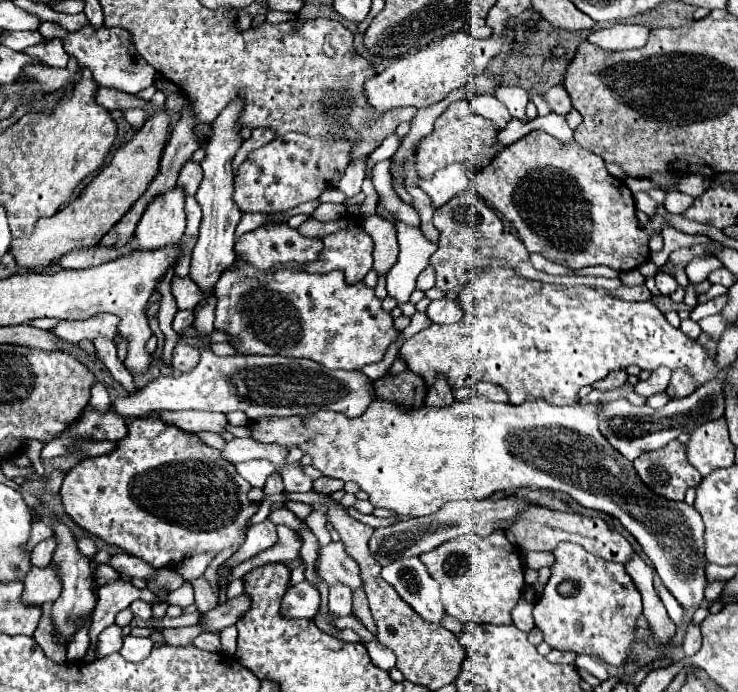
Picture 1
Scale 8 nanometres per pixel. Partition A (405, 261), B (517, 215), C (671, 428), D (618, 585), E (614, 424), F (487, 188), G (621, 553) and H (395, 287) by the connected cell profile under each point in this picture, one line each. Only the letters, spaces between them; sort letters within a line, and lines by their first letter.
A H
B F
C E
D
G

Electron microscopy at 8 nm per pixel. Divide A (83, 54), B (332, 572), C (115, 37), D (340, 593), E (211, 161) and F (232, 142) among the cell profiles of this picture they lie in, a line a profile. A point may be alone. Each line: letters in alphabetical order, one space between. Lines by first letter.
A C
B
D
E F

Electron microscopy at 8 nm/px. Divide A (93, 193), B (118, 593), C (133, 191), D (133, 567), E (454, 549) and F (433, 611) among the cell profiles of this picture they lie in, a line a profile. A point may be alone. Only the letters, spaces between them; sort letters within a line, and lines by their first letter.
A C
B
D
E
F

